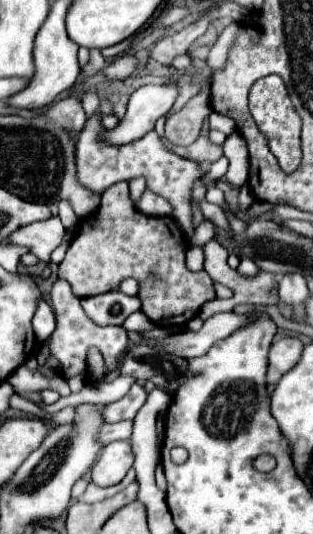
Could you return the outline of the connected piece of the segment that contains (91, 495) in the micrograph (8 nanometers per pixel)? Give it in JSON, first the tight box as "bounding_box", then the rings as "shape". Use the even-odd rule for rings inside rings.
{"bounding_box":[81,483,125,503],"shape":[[[89,483],[89,487],[87,487],[85,495],[81,497],[81,501],[95,503],[95,501],[101,501],[101,499],[105,499],[105,497],[111,497],[111,495],[123,491],[123,489],[125,489],[125,487],[123,487],[121,483],[117,483],[117,485],[113,485],[113,487],[107,487],[107,489],[101,489],[101,487],[97,487],[95,483]]]}

